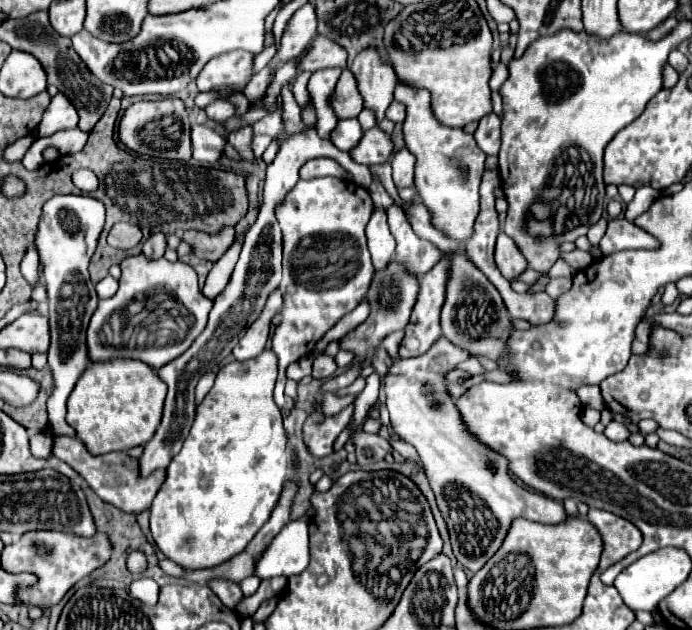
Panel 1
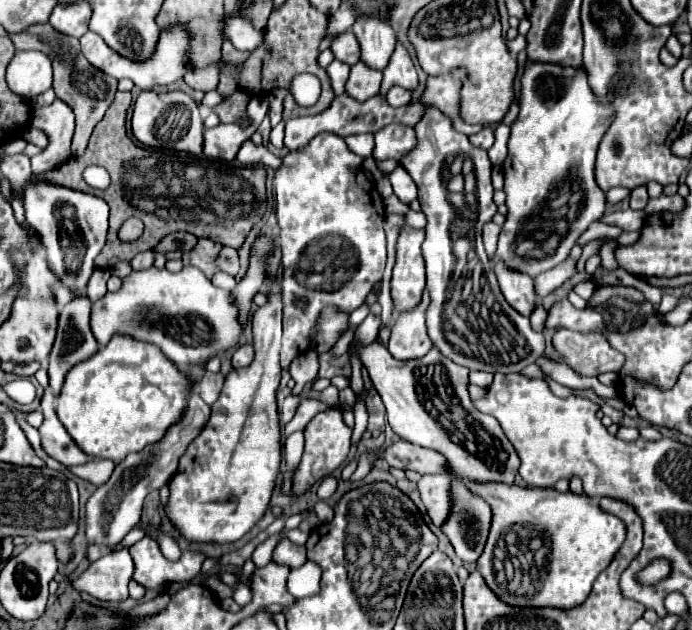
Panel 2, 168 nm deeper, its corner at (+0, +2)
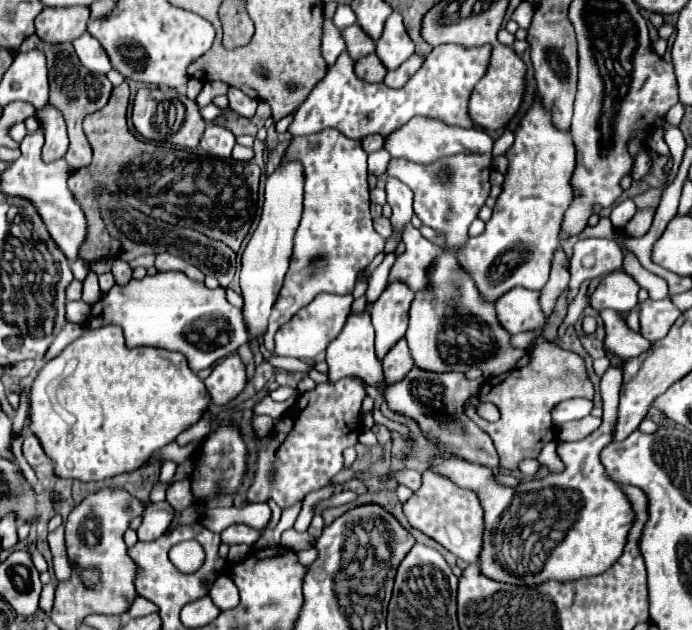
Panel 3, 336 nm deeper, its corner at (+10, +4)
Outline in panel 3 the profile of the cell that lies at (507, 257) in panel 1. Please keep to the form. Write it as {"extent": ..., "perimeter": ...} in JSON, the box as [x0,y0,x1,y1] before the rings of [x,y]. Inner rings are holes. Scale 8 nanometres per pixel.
{"extent":[497,287,545,335],"perimeter":[[[515,287],[505,293],[497,303],[497,319],[501,319],[501,327],[509,331],[509,335],[517,335],[521,331],[537,331],[543,329],[545,317],[537,303],[539,293],[523,287]]]}

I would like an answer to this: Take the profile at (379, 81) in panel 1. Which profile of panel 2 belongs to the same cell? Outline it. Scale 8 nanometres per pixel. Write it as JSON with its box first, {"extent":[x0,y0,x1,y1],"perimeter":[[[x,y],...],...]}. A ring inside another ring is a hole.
{"extent":[351,17,395,71],"perimeter":[[[361,17],[353,23],[351,31],[355,33],[361,45],[361,61],[369,69],[383,71],[389,65],[391,53],[395,51],[395,33],[393,29],[379,19]]]}

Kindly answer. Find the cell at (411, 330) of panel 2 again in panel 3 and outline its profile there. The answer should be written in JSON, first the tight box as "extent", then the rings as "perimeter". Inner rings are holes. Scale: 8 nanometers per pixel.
{"extent":[383,339,413,385],"perimeter":[[[401,339],[383,359],[383,381],[385,385],[393,385],[405,379],[405,375],[413,369],[413,359],[409,355],[407,341]]]}

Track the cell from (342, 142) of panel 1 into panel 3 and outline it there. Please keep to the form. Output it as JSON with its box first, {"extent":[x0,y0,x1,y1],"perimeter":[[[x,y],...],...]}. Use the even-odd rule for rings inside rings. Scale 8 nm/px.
{"extent":[361,135,385,153],"perimeter":[[[367,135],[365,139],[361,139],[361,143],[363,143],[363,149],[365,149],[365,151],[373,153],[373,151],[379,151],[379,149],[383,149],[385,137],[383,137],[383,135]]]}

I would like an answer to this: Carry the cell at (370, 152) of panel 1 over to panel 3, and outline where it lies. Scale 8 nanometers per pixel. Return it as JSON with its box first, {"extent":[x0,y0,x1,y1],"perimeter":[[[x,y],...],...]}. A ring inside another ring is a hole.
{"extent":[385,117,493,163],"perimeter":[[[413,117],[409,123],[405,123],[401,129],[393,131],[385,139],[385,149],[391,153],[391,157],[403,157],[413,163],[435,163],[437,159],[449,157],[449,155],[459,155],[459,153],[491,153],[493,139],[479,127],[473,129],[463,129],[463,127],[453,127],[445,125],[439,119],[429,119],[429,117]]]}

